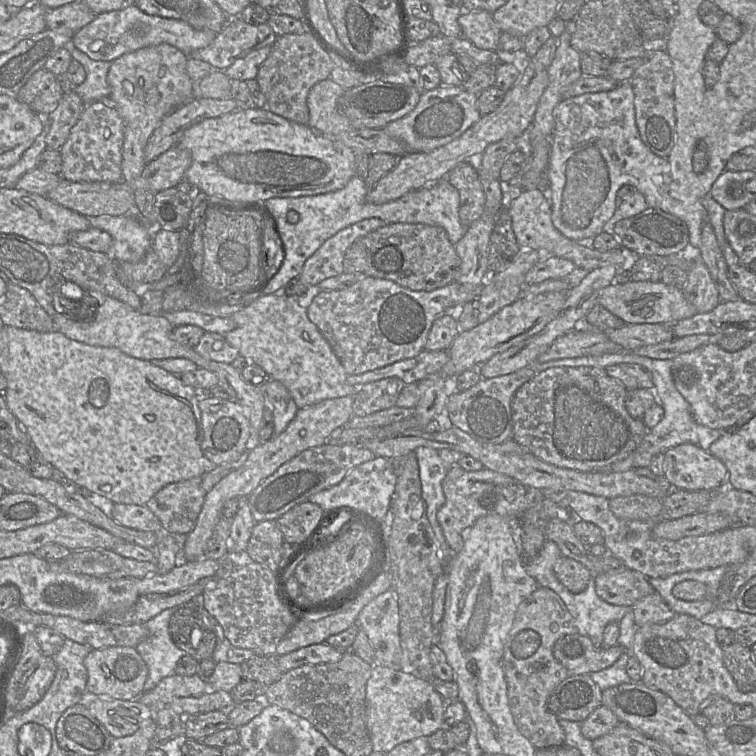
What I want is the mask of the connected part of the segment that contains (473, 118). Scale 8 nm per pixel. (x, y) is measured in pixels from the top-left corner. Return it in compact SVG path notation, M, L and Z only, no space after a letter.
M441 84L433 90L424 91L416 107L406 116L394 120L383 129L392 138L401 141L409 152L429 152L459 137L481 117L477 108L478 95L466 91L462 86Z

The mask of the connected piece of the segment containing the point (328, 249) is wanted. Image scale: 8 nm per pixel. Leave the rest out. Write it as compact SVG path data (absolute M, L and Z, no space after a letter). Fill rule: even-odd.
M368 218L338 231L306 260L300 274L302 281L317 286L325 279L342 274L344 257L350 245L386 224L379 218Z

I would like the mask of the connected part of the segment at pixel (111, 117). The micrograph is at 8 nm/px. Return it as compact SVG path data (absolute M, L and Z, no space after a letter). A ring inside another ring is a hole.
M107 100L86 104L67 141L59 150L62 158L61 177L71 182L121 182L124 131L122 117Z

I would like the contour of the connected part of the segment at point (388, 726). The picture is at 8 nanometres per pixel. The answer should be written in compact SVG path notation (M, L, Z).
M373 664L372 673L366 685L366 725L374 751L386 753L400 743L418 737L429 737L437 730L447 727L444 712L445 700L433 688L430 679L415 674L408 667L394 670Z

